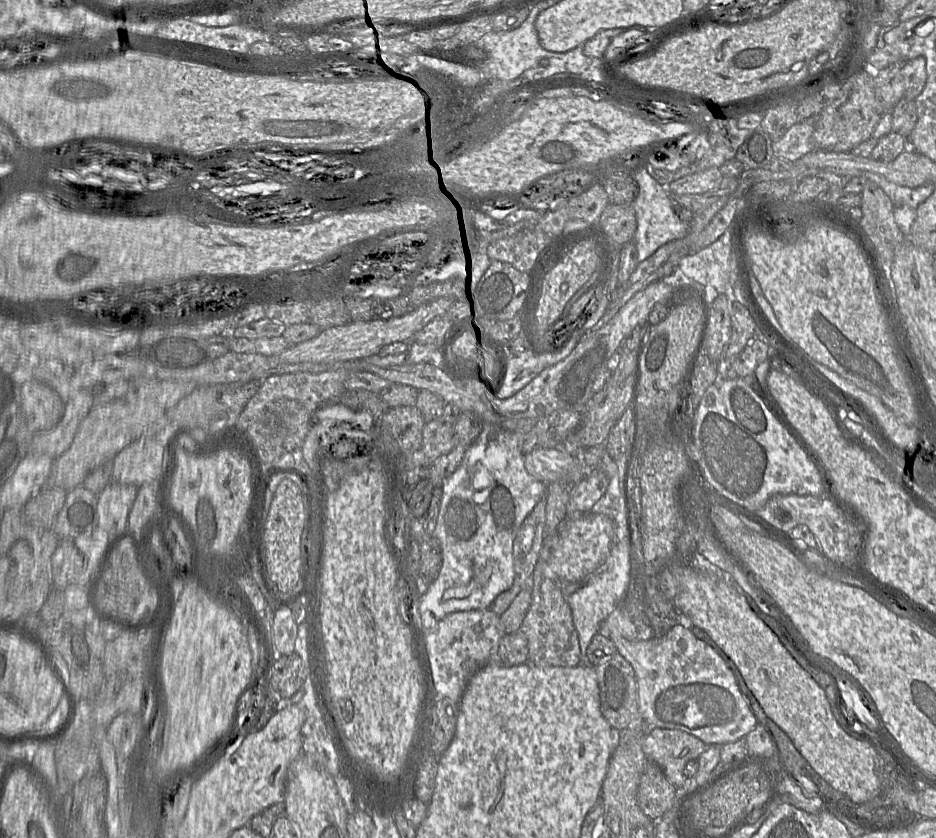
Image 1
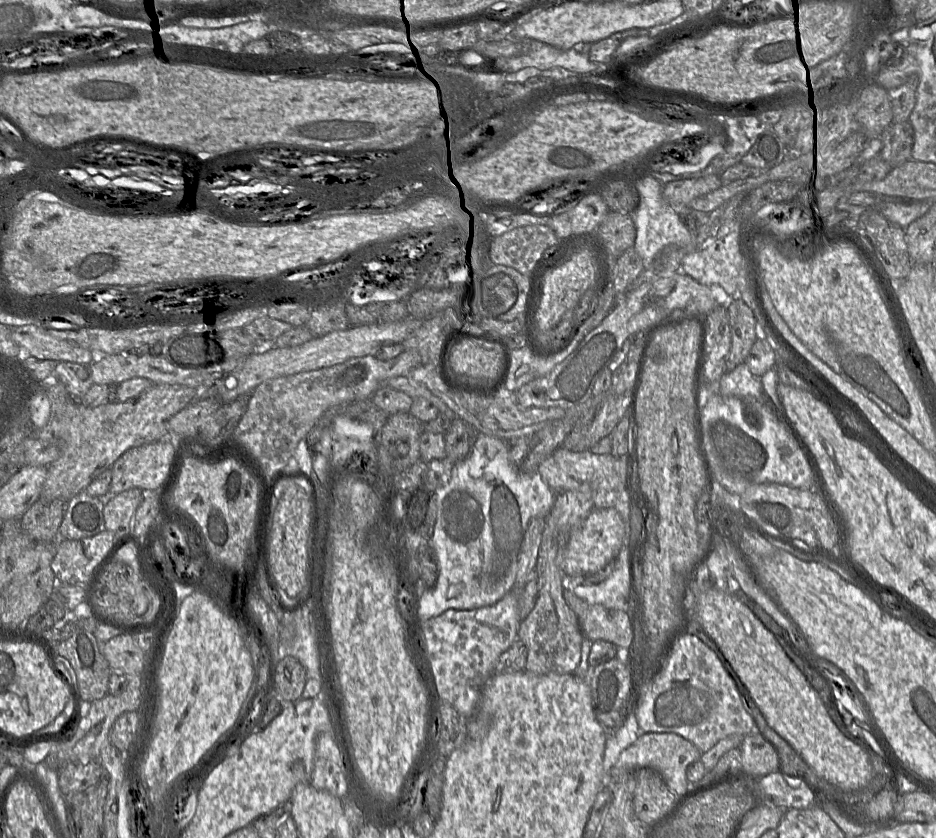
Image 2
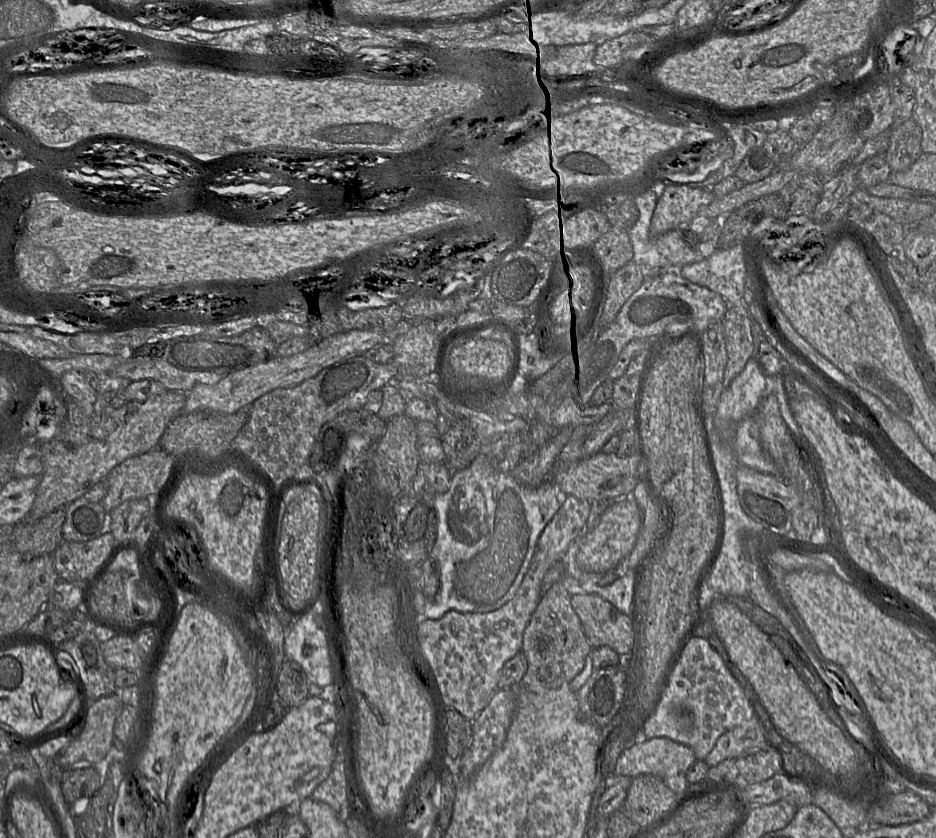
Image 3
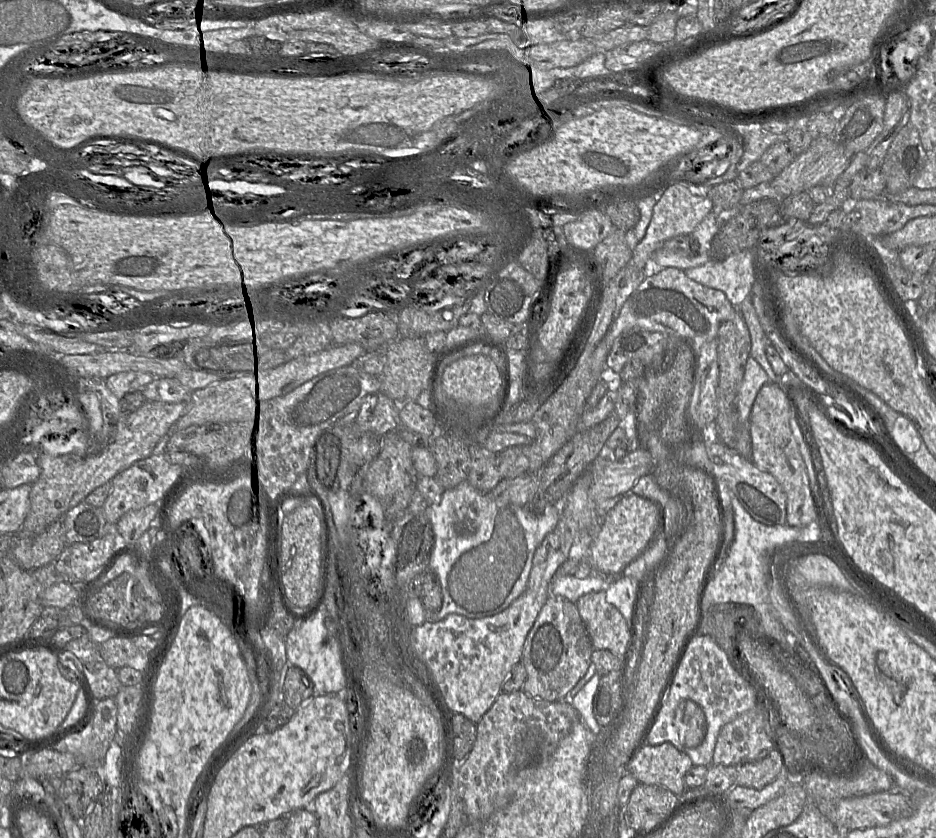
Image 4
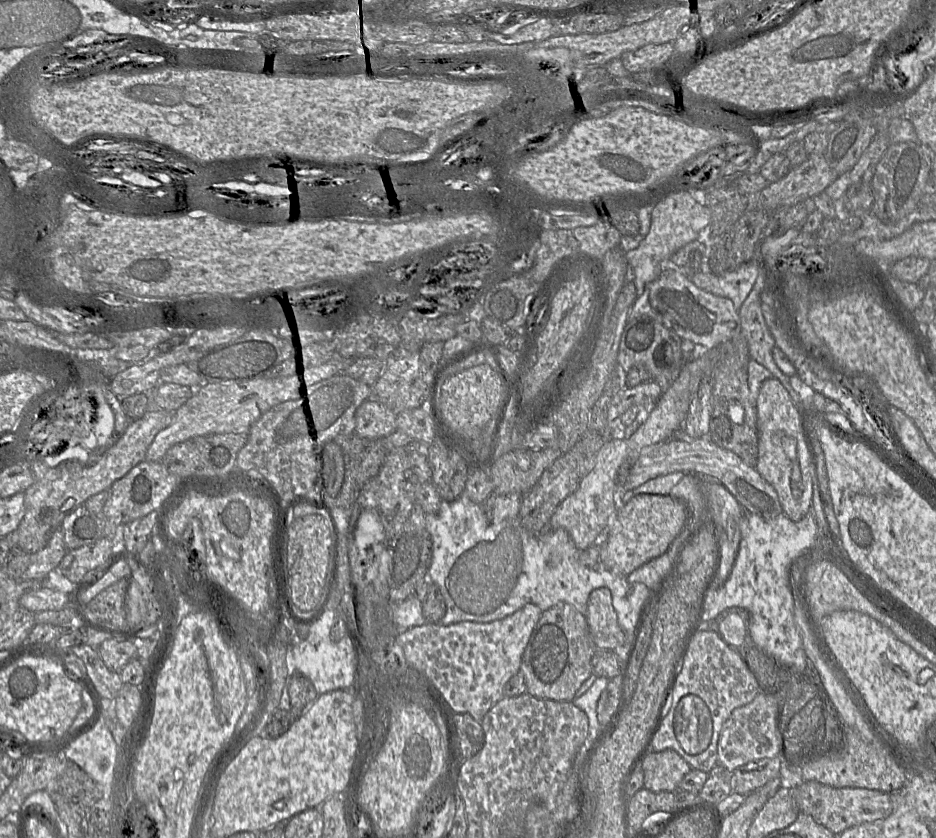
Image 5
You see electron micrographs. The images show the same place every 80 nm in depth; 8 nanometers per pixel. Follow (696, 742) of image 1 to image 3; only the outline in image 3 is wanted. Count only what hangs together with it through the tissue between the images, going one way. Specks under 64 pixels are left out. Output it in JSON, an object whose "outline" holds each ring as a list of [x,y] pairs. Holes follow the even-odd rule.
{"outline":[[[641,735],[638,741],[626,746],[619,756],[613,775],[634,778],[641,774],[652,774],[661,778],[665,784],[681,797],[687,791],[687,771],[697,760],[693,750],[667,737],[646,738]]]}

